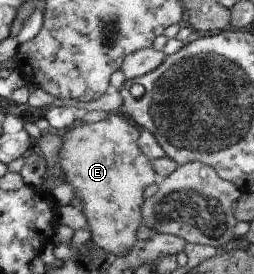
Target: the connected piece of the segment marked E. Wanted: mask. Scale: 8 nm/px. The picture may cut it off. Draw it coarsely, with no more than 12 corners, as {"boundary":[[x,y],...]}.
{"boundary":[[121,112],[61,132],[91,238],[138,241],[157,171]]}

